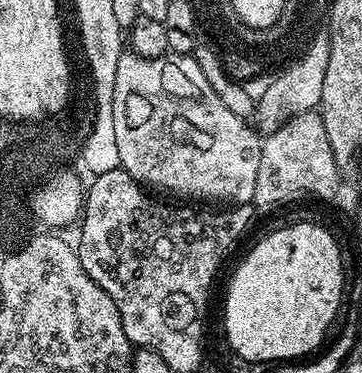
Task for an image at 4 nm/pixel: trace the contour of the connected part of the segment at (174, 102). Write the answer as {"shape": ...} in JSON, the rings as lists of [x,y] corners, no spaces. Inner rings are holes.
{"shape":[[[124,51],[118,59],[118,67],[115,72],[113,117],[115,142],[118,143],[119,168],[125,169],[141,185],[151,187],[153,190],[165,189],[166,192],[177,193],[180,197],[197,197],[200,200],[197,202],[200,203],[232,201],[228,203],[237,206],[247,205],[252,201],[254,183],[258,179],[261,134],[245,118],[234,115],[234,111],[228,110],[226,103],[222,103],[222,99],[218,95],[214,95],[214,87],[210,87],[210,83],[206,83],[206,75],[202,75],[202,71],[194,67],[194,61],[191,56],[172,53],[163,57],[140,57],[131,51]]]}

